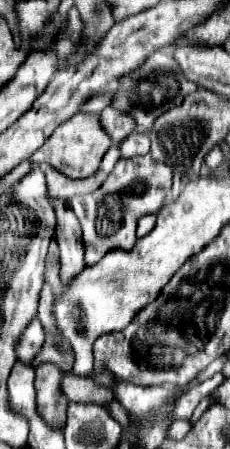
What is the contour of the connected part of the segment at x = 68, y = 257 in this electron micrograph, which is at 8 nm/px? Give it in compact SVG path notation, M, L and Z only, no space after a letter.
M50 197L56 211L56 241L60 245L60 279L68 285L84 267L84 241L80 223L70 205L60 197Z

